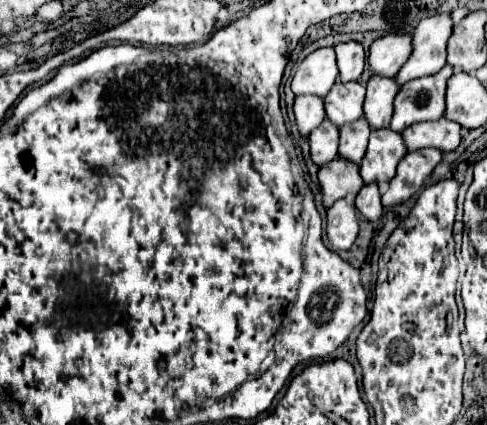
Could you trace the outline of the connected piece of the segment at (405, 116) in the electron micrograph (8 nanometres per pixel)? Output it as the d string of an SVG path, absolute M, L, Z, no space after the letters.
M446 64L438 74L406 82L394 98L394 116L390 128L394 132L402 132L416 122L442 118L446 110L446 82L452 72L452 66Z

